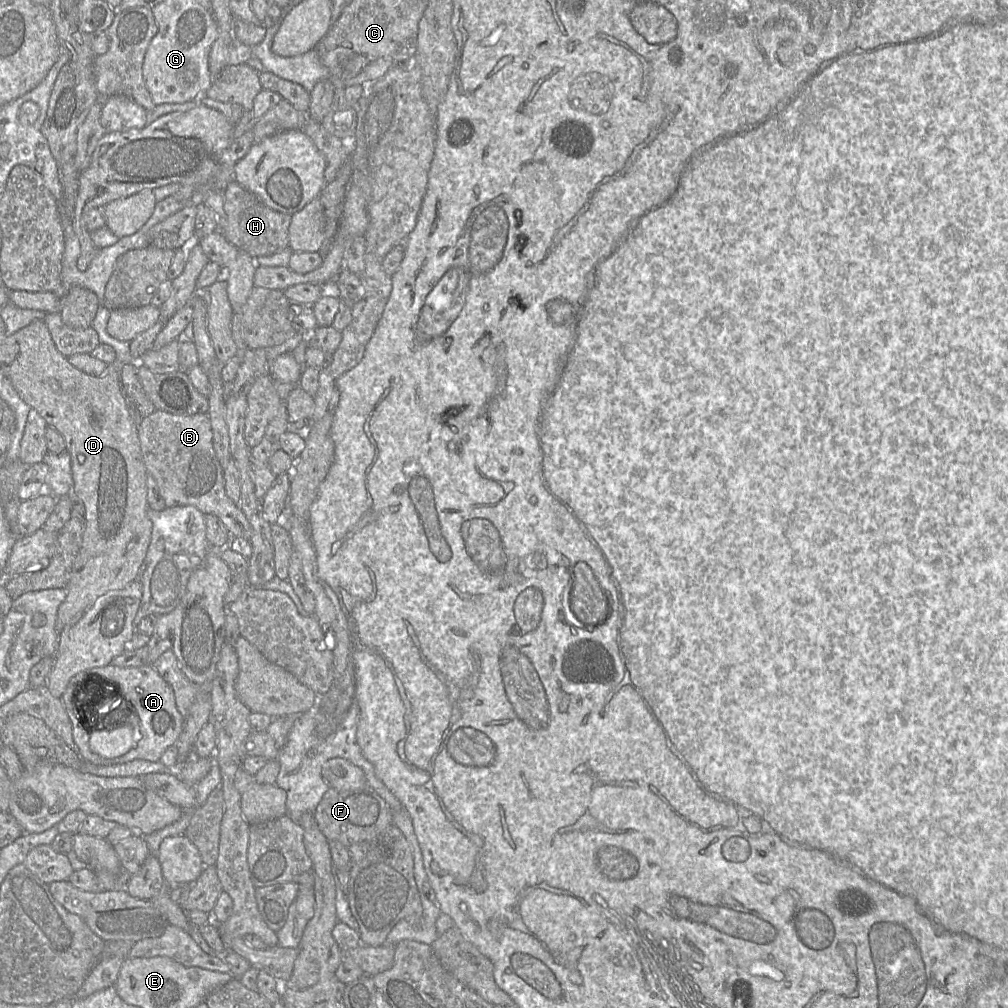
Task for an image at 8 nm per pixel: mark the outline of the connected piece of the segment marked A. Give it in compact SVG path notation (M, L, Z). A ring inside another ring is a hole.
M107 665L102 667L93 668L87 671L80 672L73 676L70 681L75 682L75 689L78 689L85 678L90 675L100 677L89 677L84 682L85 690L80 692L79 696L75 699L76 706L79 713L79 723L81 726L84 723L87 730L96 728L93 725L91 711L85 711L87 707L87 698L82 697L88 689L100 689L103 695L104 691L108 691L112 696L122 695L122 697L131 704L133 707L133 714L139 719L139 733L140 739L125 755L112 760L112 765L117 762L126 761L132 762L134 760L145 760L150 762L160 761L163 753L172 745L175 745L182 732L185 718L179 713L175 703L175 696L171 686L159 675L152 665L143 665L140 667L118 667L114 665ZM86 717L89 721L87 721Z

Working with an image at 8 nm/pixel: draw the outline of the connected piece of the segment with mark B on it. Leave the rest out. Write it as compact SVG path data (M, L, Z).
M156 410L140 420L138 437L146 471L155 479L166 507L194 506L205 515L217 516L232 537L250 540L250 523L225 493L223 469L214 451L207 413L176 415Z

